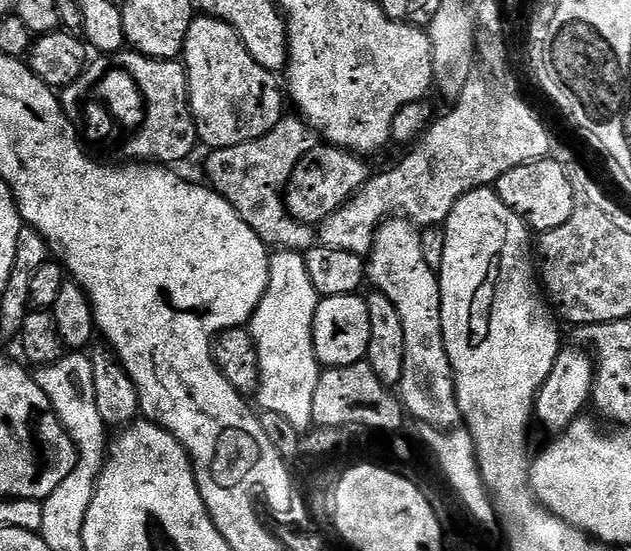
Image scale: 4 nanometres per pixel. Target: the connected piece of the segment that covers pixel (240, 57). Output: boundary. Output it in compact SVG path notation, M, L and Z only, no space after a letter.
M196 16L192 18L191 27L185 36L181 61L187 68L187 93L191 104L191 115L195 117L195 132L198 141L202 143L202 145L204 142L204 144L207 145L207 148L210 148L211 150L220 150L221 148L236 146L237 144L245 144L249 140L257 140L261 136L265 136L265 132L269 132L279 123L279 119L284 117L285 110L283 110L283 98L285 102L285 94L281 89L280 79L278 82L278 80L275 79L278 77L276 77L272 71L261 68L261 64L257 64L257 60L253 60L253 56L249 56L245 44L237 36L237 32L233 28L229 28L229 24L225 24L216 18L209 18L206 16Z

